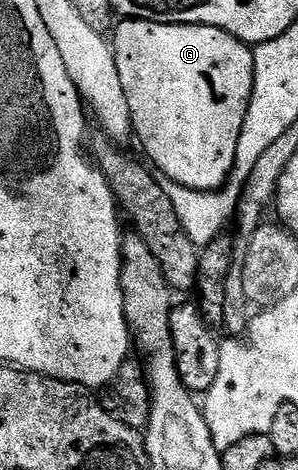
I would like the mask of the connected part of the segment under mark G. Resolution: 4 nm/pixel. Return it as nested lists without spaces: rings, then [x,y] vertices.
[[[130,18],[122,21],[123,25],[116,27],[113,32],[113,51],[117,74],[121,74],[121,86],[125,90],[125,98],[129,98],[129,114],[131,115],[131,130],[134,139],[139,140],[143,152],[160,168],[166,179],[182,188],[192,188],[200,194],[215,194],[219,187],[226,182],[235,172],[235,159],[237,146],[241,138],[241,130],[245,126],[245,114],[249,110],[249,102],[253,94],[255,81],[255,54],[254,51],[236,36],[231,36],[225,30],[205,26],[204,24],[158,24],[148,20],[133,20]]]

